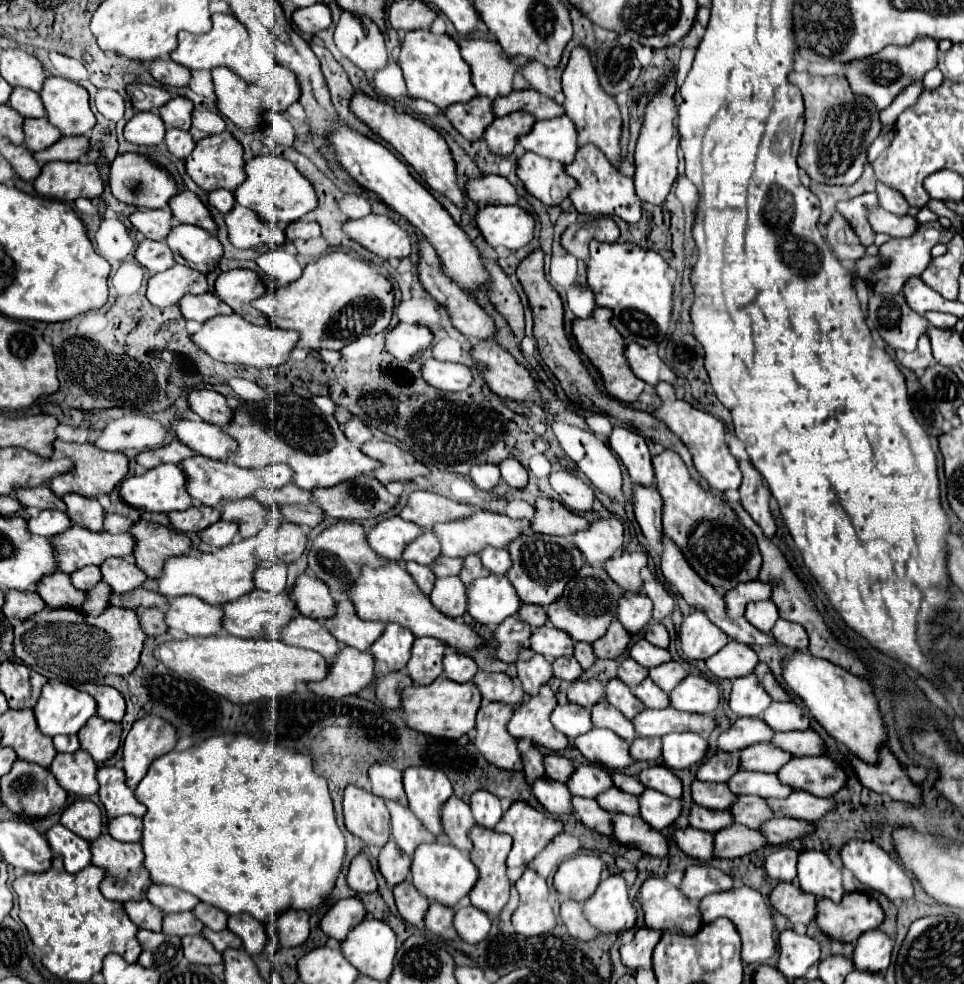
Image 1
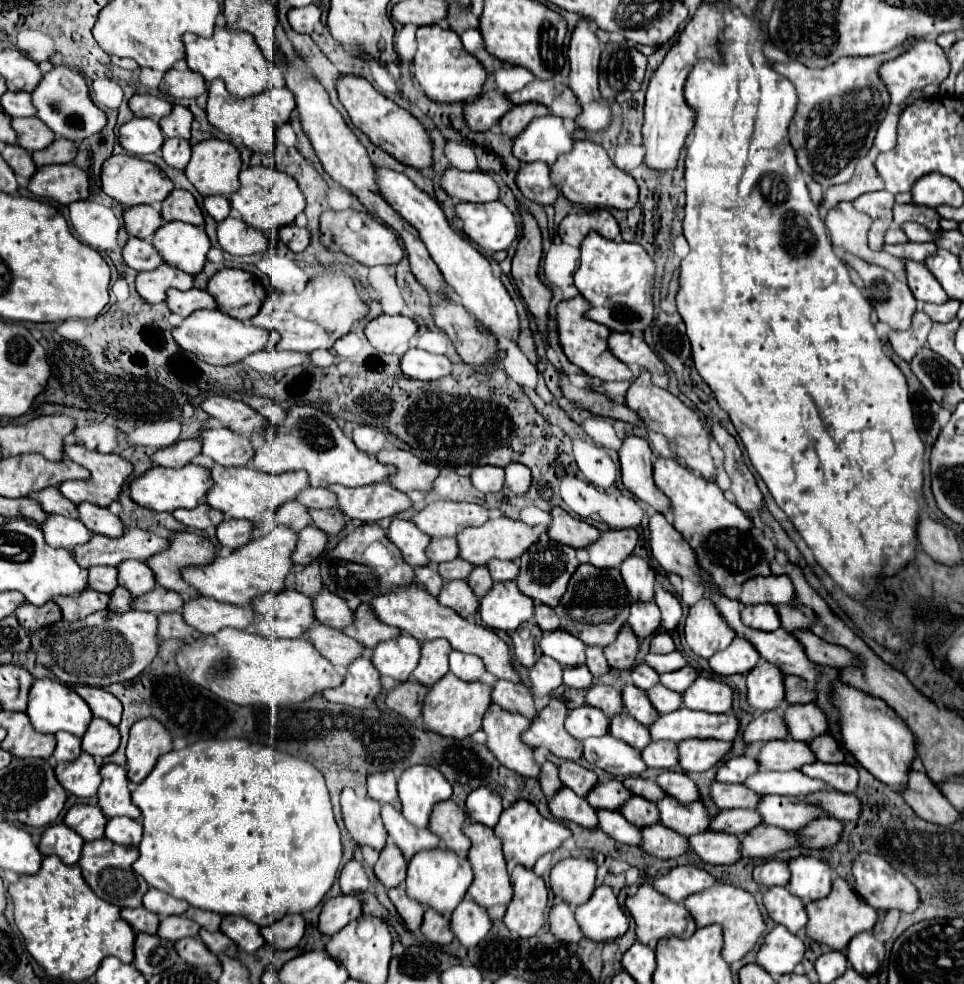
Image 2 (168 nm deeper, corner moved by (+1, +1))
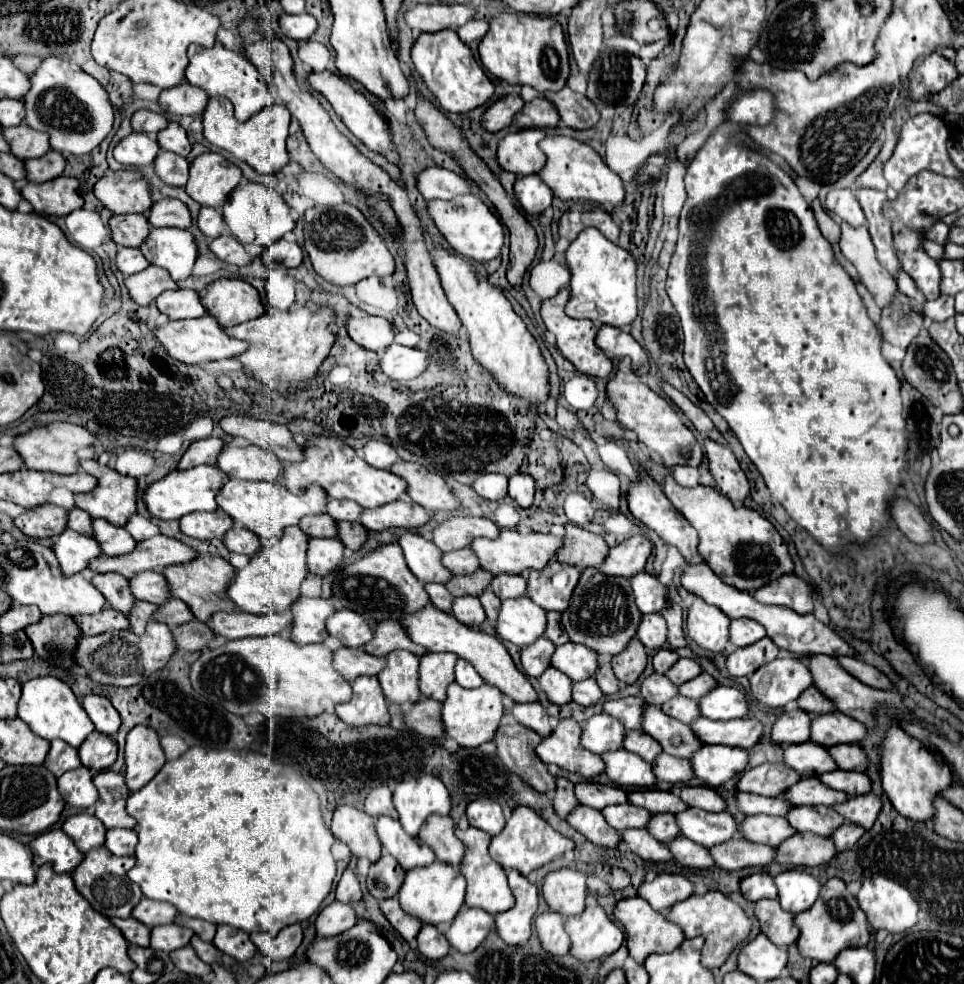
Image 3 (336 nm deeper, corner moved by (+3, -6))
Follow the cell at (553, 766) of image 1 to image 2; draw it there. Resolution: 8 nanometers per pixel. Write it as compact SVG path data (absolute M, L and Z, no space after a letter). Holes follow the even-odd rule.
M563 761L559 765L559 779L565 787L573 789L579 797L583 797L591 789L591 783L599 781L599 777L593 771L585 769L575 761Z

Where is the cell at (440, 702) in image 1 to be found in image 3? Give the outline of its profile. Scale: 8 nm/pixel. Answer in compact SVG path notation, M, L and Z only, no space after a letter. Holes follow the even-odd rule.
M453 682L447 690L447 700L443 702L443 724L447 736L455 738L463 748L477 748L483 742L493 740L503 714L505 714L503 692L489 684L483 684L481 688L475 690L467 690L457 682Z

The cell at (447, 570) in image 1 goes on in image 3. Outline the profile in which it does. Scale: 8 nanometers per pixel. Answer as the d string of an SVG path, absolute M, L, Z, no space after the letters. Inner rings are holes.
M477 570L471 576L453 576L445 586L455 598L459 598L459 596L479 596L483 590L489 588L491 580L493 580L493 574L489 574L487 570Z

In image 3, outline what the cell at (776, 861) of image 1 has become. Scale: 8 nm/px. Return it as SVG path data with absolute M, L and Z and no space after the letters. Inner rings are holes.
M753 874L741 882L741 894L749 902L757 902L763 898L777 898L777 888L769 874Z

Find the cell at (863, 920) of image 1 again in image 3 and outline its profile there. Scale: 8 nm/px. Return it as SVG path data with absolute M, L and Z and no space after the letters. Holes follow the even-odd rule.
M831 878L823 884L817 902L809 910L795 916L795 926L801 930L797 940L799 954L813 962L833 962L843 948L867 946L871 936L865 912L859 908L857 898L847 892L845 882L839 878Z

